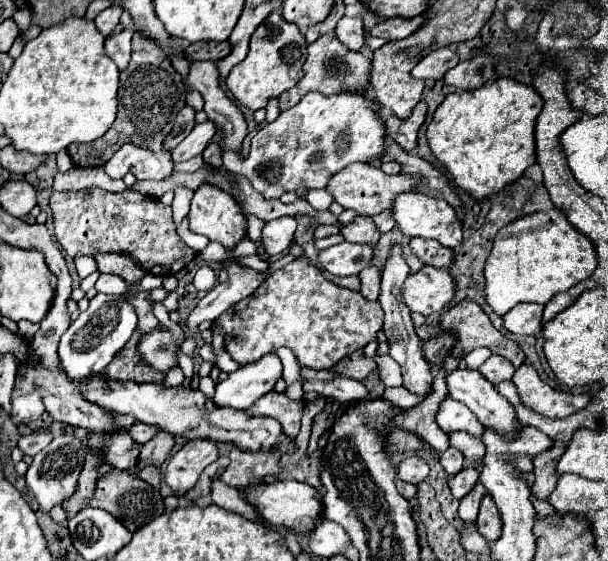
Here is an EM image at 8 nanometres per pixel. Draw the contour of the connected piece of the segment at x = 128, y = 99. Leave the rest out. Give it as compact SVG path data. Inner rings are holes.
M135 31L131 65L125 71L121 71L119 113L115 125L111 125L111 129L97 141L69 145L67 147L69 155L77 167L101 167L125 143L133 143L149 151L161 151L163 139L173 127L175 113L183 105L185 105L185 89L181 83L181 75L173 69L169 57L163 53L163 49L159 49L159 45L155 45L151 39Z

